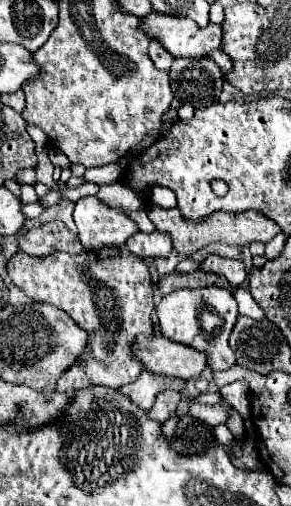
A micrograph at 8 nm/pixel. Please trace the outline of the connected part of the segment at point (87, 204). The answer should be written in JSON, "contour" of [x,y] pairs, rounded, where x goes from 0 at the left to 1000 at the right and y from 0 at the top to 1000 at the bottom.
{"contour":[[[296,387],[261,399],[254,439],[268,447],[268,470],[296,494],[344,494],[351,486],[419,486],[454,462],[474,458],[467,439],[440,423],[426,423],[419,411],[378,411],[371,403],[344,399],[337,387]]]}

